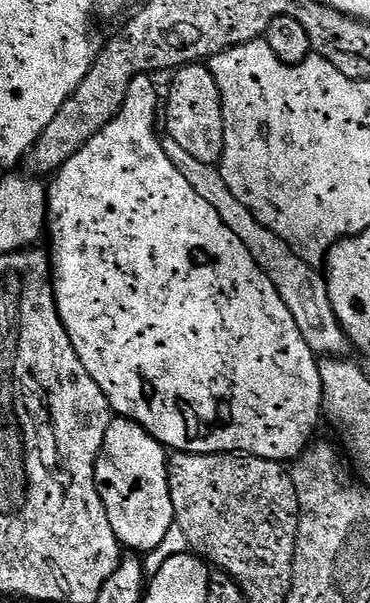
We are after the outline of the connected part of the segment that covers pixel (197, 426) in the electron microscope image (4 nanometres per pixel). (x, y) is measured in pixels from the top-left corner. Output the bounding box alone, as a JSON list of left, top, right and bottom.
[48,74,324,462]

